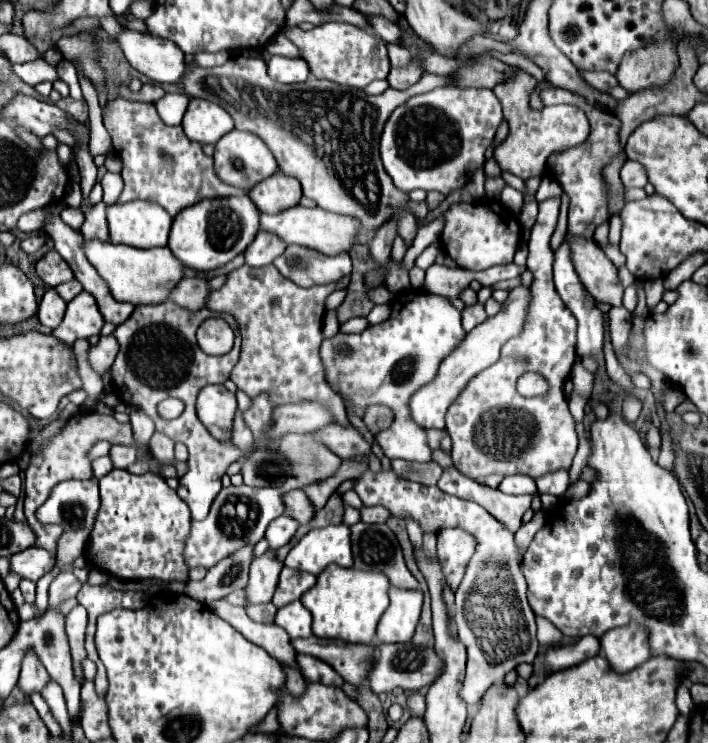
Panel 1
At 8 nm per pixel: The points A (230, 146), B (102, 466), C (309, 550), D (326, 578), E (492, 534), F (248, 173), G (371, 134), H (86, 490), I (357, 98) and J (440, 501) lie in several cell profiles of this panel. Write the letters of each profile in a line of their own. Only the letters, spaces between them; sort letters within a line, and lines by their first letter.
A F
B
C
D
E J
G I
H

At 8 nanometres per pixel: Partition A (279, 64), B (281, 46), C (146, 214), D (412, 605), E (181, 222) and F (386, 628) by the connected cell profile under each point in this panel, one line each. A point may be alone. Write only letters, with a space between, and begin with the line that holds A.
A
B
C
D F
E

